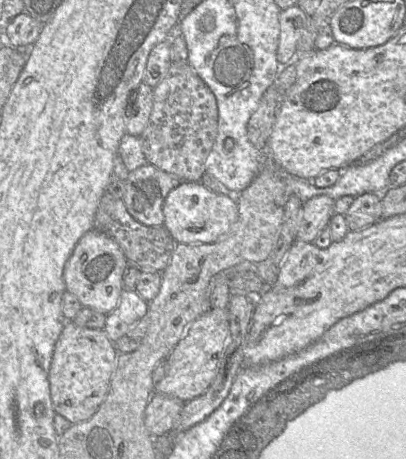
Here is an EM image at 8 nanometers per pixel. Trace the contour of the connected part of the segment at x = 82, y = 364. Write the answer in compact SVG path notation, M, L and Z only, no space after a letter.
M66 321L55 345L48 375L55 413L71 424L90 419L108 394L118 354L103 329L80 327Z

